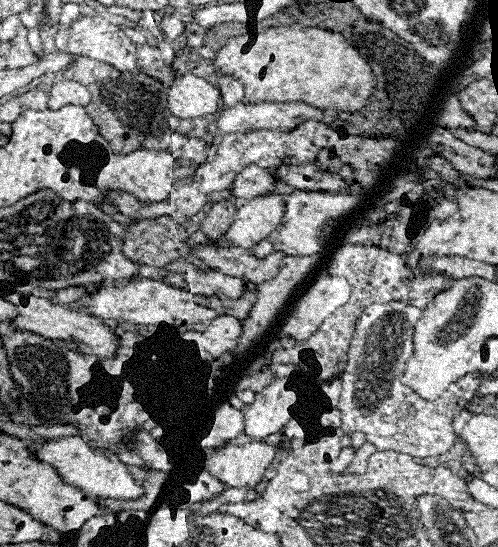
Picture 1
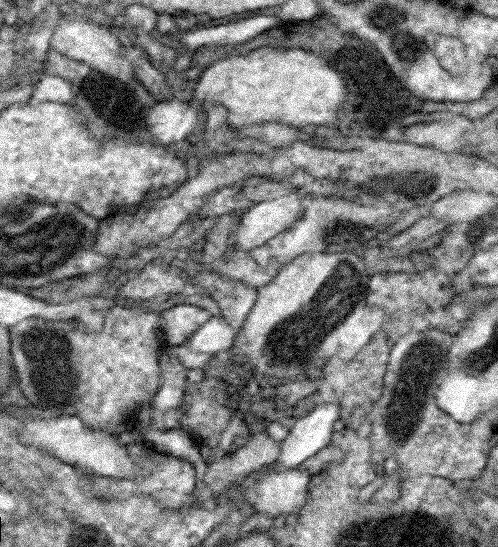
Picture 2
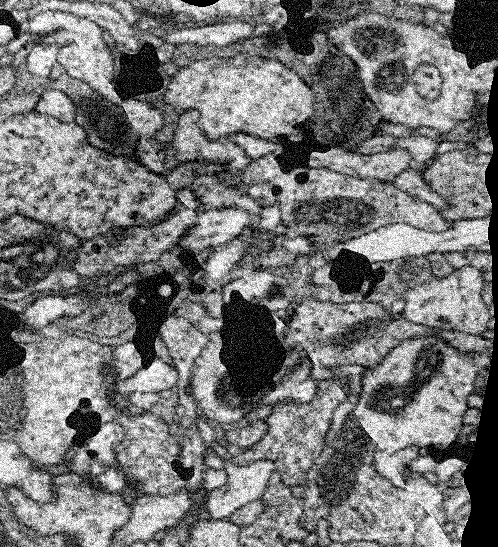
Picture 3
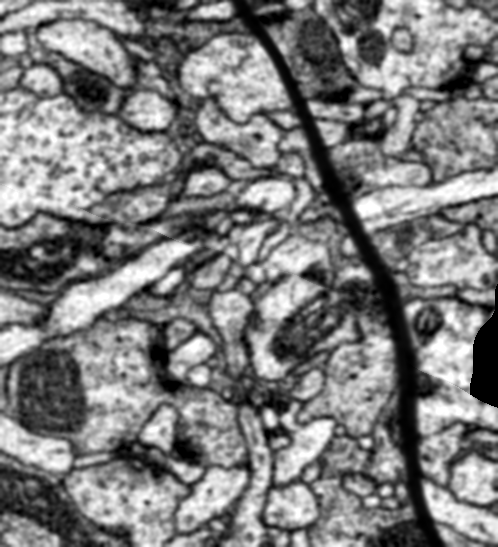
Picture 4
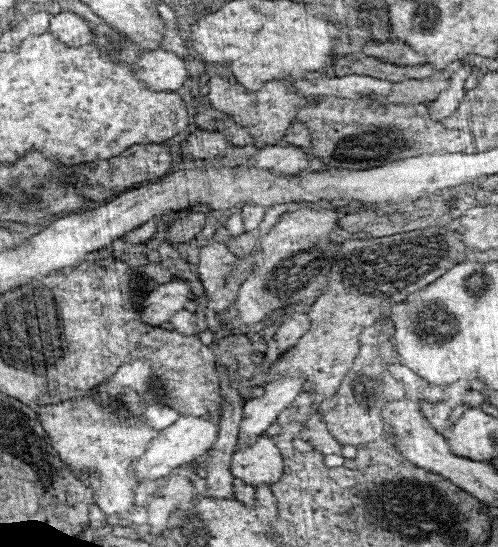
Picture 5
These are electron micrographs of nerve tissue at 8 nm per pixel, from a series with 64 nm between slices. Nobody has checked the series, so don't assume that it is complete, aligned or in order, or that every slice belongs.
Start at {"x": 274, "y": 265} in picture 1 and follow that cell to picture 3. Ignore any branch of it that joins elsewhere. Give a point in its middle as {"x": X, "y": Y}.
{"x": 199, "y": 317}

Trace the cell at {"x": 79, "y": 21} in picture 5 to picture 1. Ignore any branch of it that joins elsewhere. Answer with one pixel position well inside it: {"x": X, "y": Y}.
{"x": 66, "y": 93}

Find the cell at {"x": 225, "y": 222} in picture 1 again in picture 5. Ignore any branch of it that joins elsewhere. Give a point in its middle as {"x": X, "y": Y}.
{"x": 187, "y": 229}

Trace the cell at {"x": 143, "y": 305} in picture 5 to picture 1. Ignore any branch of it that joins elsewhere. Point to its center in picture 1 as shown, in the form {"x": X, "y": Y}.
{"x": 222, "y": 337}

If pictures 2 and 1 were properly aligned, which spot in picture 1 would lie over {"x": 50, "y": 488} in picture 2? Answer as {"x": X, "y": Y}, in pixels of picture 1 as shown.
{"x": 49, "y": 508}

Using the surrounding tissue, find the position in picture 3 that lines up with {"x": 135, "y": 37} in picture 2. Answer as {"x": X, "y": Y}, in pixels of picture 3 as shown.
{"x": 116, "y": 30}

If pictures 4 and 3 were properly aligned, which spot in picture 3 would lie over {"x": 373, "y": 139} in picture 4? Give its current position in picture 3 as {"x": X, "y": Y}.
{"x": 385, "y": 174}

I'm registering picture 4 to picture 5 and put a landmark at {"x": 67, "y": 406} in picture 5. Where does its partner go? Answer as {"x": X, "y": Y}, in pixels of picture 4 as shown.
{"x": 91, "y": 469}

